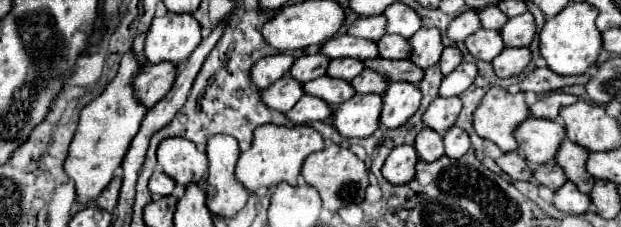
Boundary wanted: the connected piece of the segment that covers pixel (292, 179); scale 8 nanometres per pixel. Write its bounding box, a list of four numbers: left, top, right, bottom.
[236,126,324,192]

